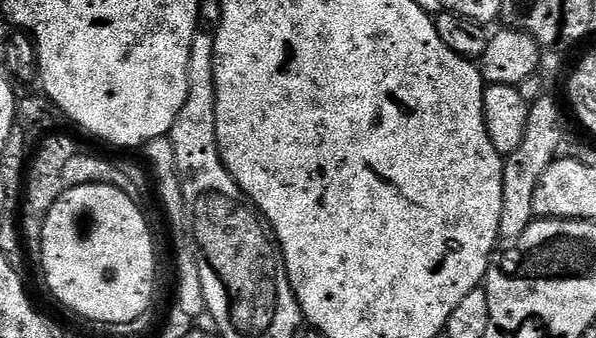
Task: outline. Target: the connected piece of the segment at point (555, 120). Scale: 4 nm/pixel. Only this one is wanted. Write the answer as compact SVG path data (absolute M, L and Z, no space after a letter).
M544 95L529 106L529 122L523 131L523 143L504 158L503 171L503 215L499 219L500 240L512 243L521 238L523 231L535 219L535 187L543 179L543 171L556 161L561 149L561 109L555 102Z

